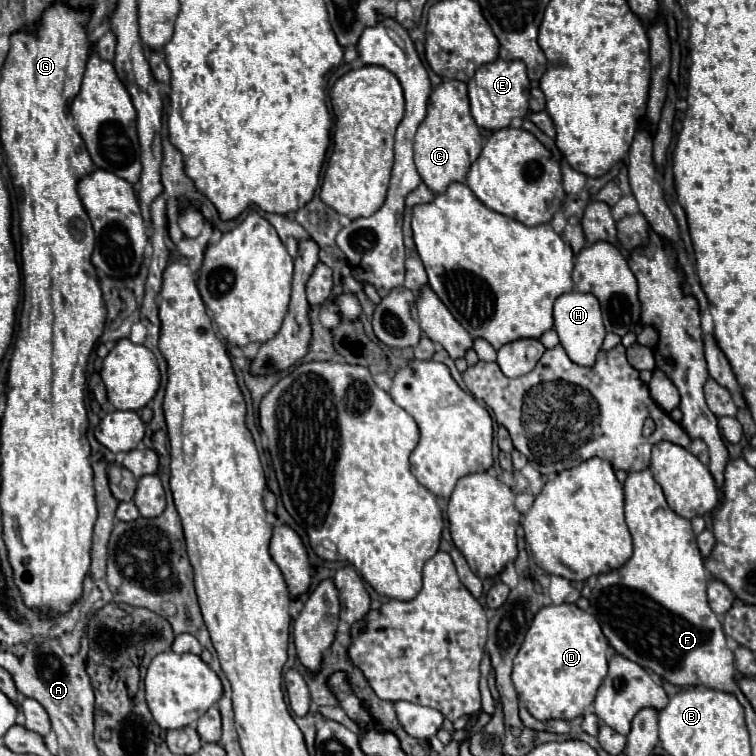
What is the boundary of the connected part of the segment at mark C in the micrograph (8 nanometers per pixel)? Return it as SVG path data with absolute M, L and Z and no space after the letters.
M450 79L434 87L428 99L428 115L420 123L414 137L414 161L422 181L430 187L430 191L438 195L446 191L446 187L454 181L464 183L470 165L474 163L474 159L478 159L482 151L482 141L484 139L480 135L480 129L470 115L466 83Z

